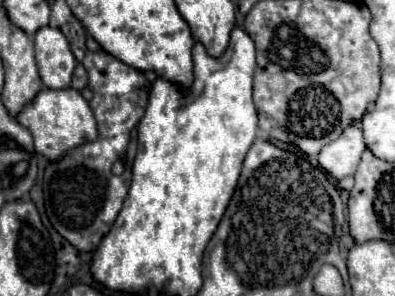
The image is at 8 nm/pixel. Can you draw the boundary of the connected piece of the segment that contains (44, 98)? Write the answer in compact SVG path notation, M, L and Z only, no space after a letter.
M43 87L33 101L29 101L17 115L17 121L27 127L35 141L35 151L47 159L59 159L65 151L79 143L87 143L97 135L97 123L89 103L73 87L65 89L47 89Z

